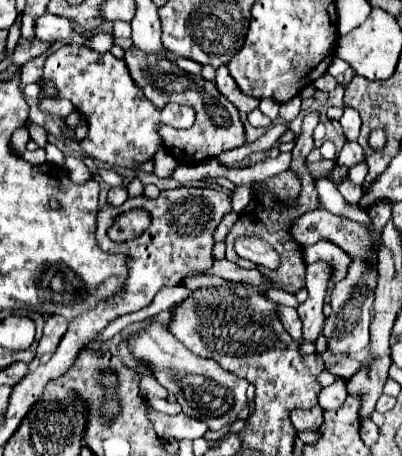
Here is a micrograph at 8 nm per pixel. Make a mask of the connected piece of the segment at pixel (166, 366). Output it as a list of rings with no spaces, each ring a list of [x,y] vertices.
[[[153,323],[147,331],[141,331],[137,337],[129,339],[129,347],[135,357],[149,363],[155,379],[177,397],[179,405],[183,407],[183,413],[191,415],[193,419],[201,419],[211,431],[219,431],[225,425],[237,421],[239,413],[247,407],[247,379],[225,371],[213,359],[193,355],[159,323]]]

